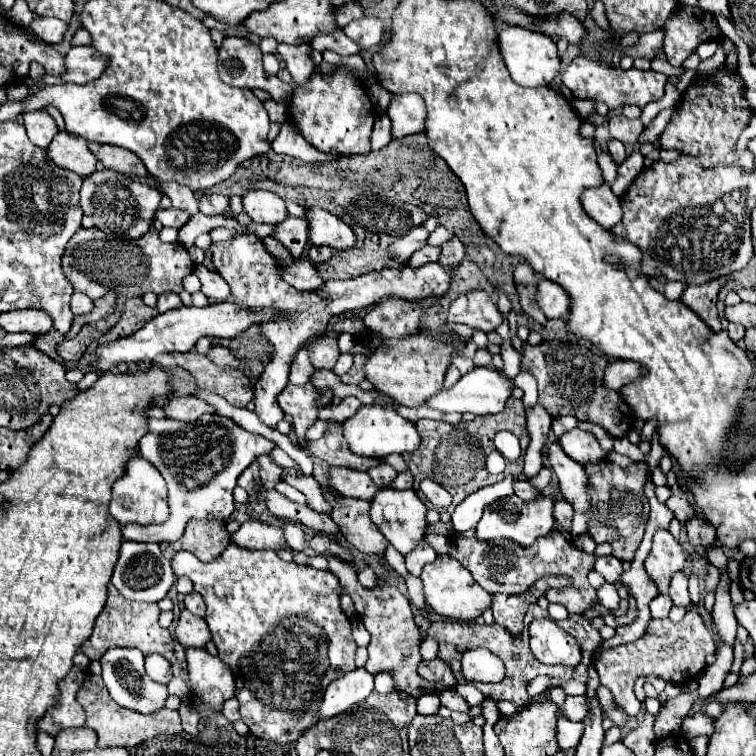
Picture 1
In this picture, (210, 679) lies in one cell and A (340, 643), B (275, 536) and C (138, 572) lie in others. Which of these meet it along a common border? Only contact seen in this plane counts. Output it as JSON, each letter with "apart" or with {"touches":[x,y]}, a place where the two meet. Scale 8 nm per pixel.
{"A":{"touches":[232,672]},"B":"apart","C":"apart"}

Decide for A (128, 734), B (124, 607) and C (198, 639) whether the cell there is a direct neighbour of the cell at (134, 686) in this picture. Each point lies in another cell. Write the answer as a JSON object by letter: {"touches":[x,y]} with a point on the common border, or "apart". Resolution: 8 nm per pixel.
{"A":{"touches":[125,706]},"B":{"touches":[123,646]},"C":"apart"}

